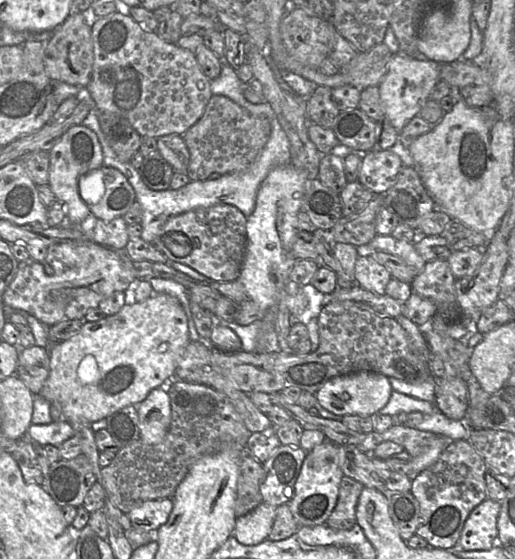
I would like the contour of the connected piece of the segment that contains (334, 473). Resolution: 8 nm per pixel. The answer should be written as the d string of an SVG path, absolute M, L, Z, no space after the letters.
M326 440L307 453L295 483L294 496L289 503L292 515L300 527L326 523L337 504L343 476L338 445Z

